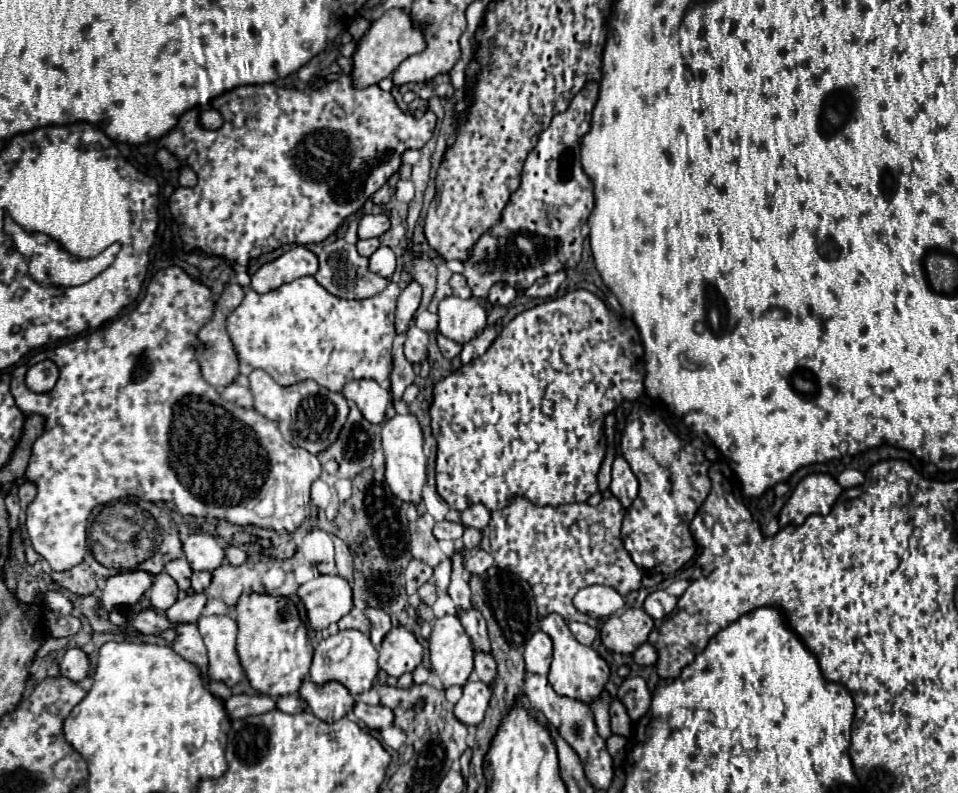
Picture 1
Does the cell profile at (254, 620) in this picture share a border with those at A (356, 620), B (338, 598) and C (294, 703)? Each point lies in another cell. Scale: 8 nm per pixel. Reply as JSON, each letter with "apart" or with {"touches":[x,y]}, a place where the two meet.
{"A":"apart","B":{"touches":[305,622]},"C":{"touches":[286,694]}}

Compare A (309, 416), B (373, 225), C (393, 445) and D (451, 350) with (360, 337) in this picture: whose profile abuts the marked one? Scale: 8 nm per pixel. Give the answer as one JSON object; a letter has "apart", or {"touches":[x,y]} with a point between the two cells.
{"A":{"touches":[294,384]},"B":"apart","C":"apart","D":"apart"}

